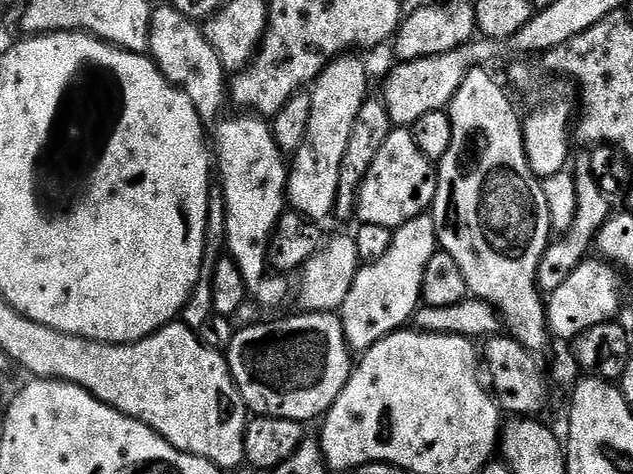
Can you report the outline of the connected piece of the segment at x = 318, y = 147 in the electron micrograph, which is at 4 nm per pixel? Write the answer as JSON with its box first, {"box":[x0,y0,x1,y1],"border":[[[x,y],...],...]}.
{"box":[286,55,370,223],"border":[[[342,55],[333,58],[328,65],[325,66],[316,81],[311,86],[311,123],[307,123],[307,139],[303,139],[303,143],[299,147],[297,153],[292,154],[291,164],[289,165],[289,183],[286,193],[288,204],[291,206],[292,212],[301,213],[308,217],[311,221],[318,223],[324,222],[324,217],[332,218],[334,216],[333,208],[335,207],[335,195],[339,191],[339,167],[343,167],[343,155],[347,151],[347,142],[351,139],[351,127],[355,124],[355,115],[359,115],[359,107],[363,107],[363,103],[370,96],[369,93],[369,73],[365,70],[365,65],[360,61],[357,55]]]}

